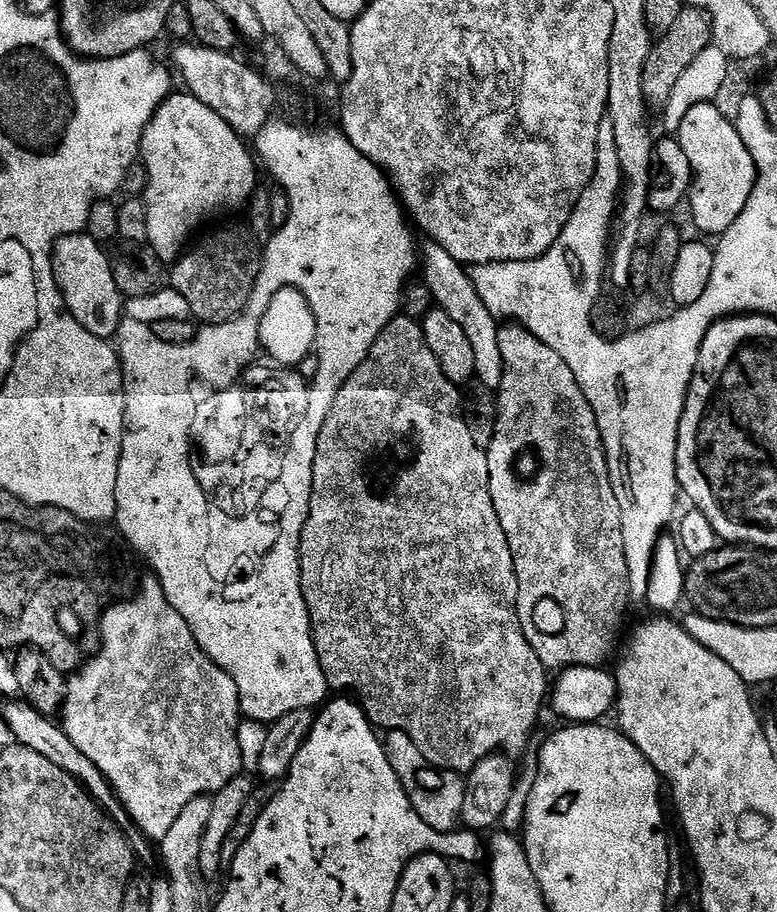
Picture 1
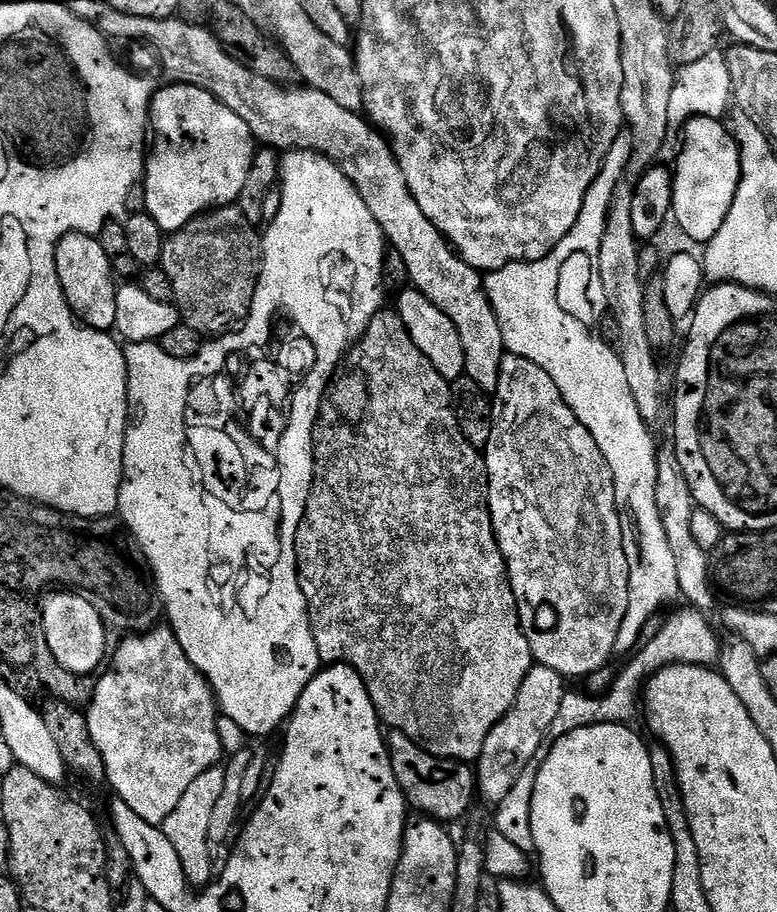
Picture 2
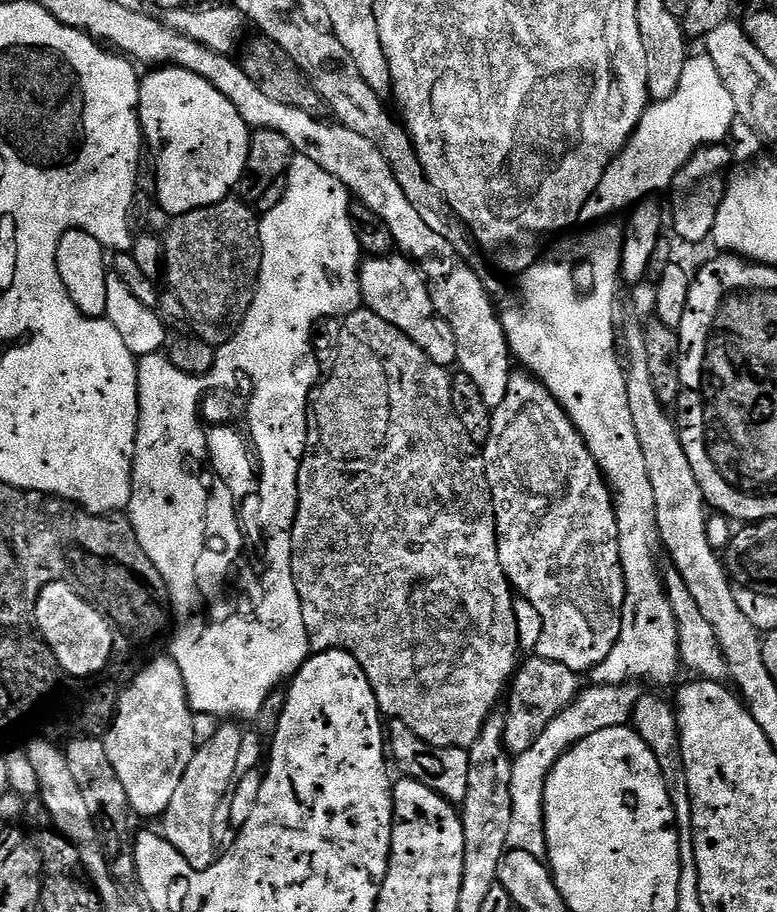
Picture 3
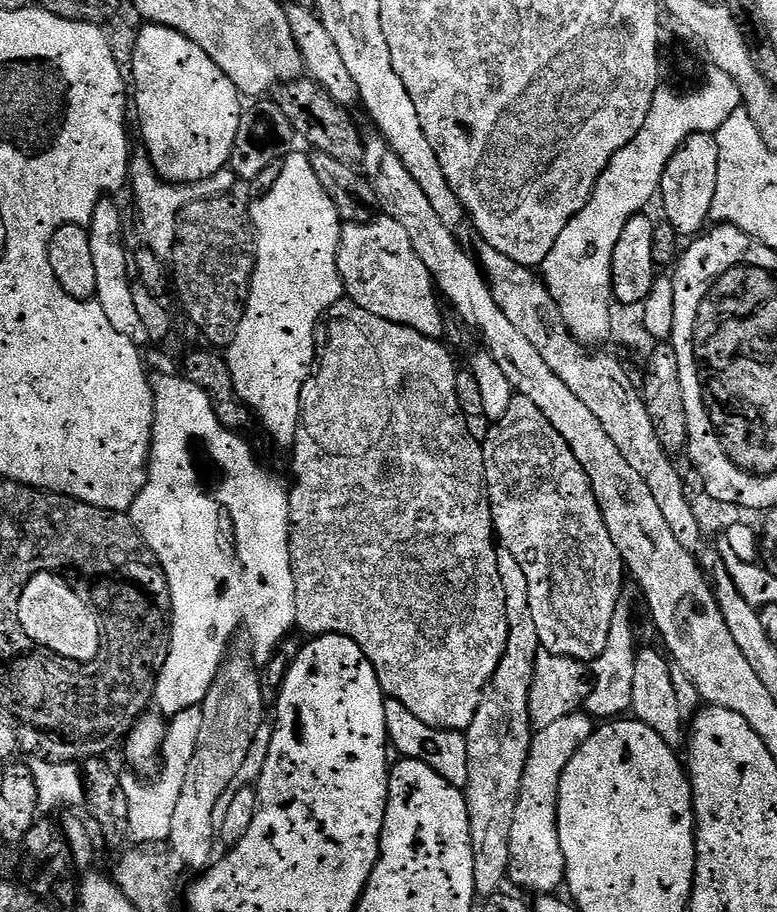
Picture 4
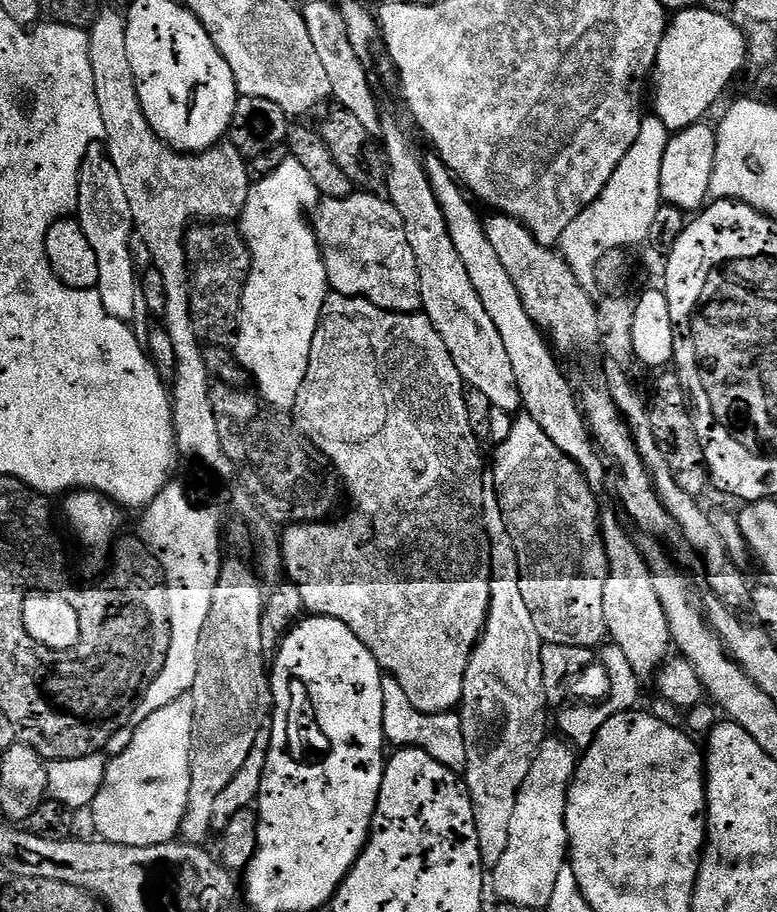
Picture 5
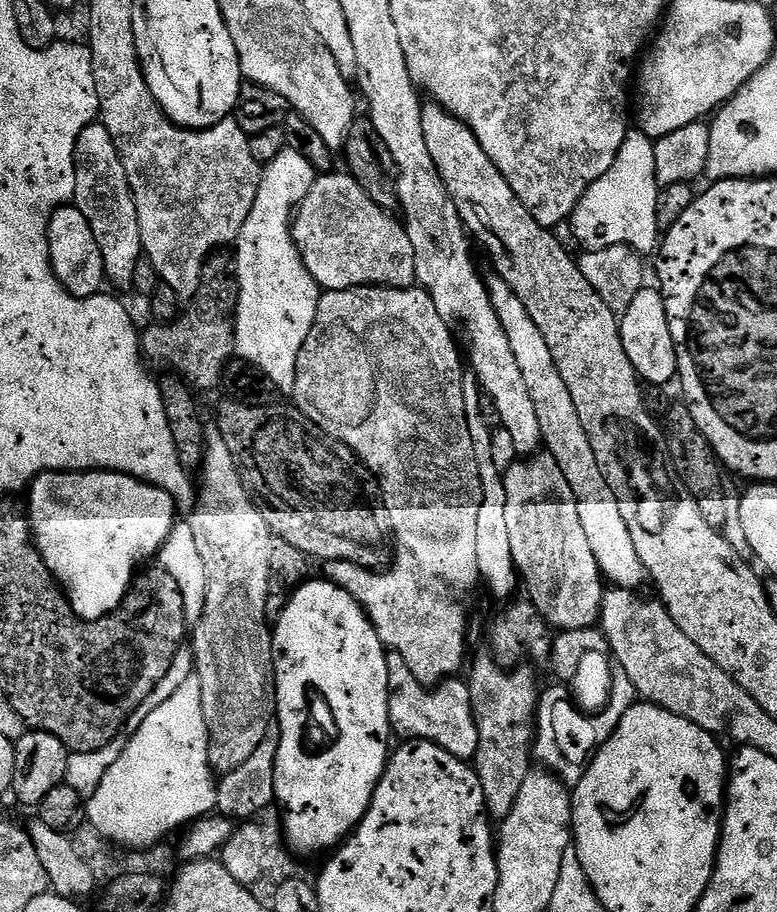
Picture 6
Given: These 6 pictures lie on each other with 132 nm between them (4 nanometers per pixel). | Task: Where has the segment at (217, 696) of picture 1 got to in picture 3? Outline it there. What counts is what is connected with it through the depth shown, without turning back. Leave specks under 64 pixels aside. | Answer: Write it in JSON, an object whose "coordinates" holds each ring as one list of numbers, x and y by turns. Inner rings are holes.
{"coordinates":[[160,654,147,661,144,669,132,680,128,689,119,693,116,715,103,737,110,766,118,774,118,782,130,798,130,806,137,817,163,817,174,799,174,790,186,774,186,766,196,754,195,715,188,704,188,691,182,670,171,655]]}

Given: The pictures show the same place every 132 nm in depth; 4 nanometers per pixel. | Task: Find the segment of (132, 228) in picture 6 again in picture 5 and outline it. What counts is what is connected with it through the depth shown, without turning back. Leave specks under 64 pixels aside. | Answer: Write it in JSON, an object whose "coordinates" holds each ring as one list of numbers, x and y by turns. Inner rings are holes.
{"coordinates":[[93,146,89,148,86,158,80,163,80,203,76,205,75,215,82,226,82,234,94,246,94,254,98,258,98,282,95,291,100,293,102,306,112,313,114,318,125,322,135,321,136,300,138,304,138,268,132,265,132,248,128,243,134,240,134,225,129,199,122,188,121,179,115,170,114,162,108,156,103,147]]}

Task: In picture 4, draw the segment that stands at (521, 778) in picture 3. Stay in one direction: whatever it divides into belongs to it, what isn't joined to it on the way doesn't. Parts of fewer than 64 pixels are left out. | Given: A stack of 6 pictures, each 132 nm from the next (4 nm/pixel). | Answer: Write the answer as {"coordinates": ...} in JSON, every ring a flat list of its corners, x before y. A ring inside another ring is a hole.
{"coordinates":[[571,712,566,718,555,720,550,726,535,729,526,770,522,774,522,790,518,794,518,806,514,810,514,826,510,838,511,883,520,888,529,888,532,894,556,894,565,887,566,858,562,854,562,842,558,832,558,798,562,774,566,766,570,766,570,758,578,754,578,750,590,738,594,731,593,717,587,712]]}

